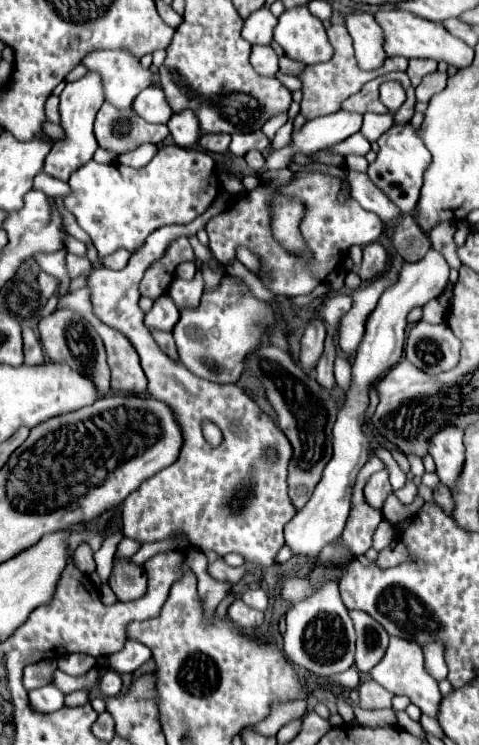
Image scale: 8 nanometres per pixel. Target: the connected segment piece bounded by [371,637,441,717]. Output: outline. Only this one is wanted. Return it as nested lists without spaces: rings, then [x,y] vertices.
[[[391,637],[389,647],[385,657],[371,669],[373,681],[377,681],[381,687],[395,695],[407,695],[413,705],[417,705],[425,715],[437,717],[441,693],[437,687],[437,681],[427,673],[425,669],[425,659],[423,659],[423,649],[417,641],[407,641],[401,637]]]

